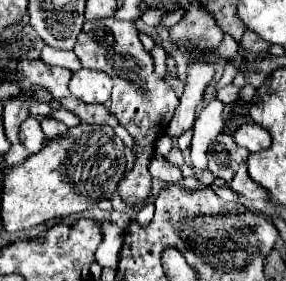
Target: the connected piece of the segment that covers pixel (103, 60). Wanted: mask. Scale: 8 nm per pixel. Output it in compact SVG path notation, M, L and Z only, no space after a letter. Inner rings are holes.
M113 17L85 21L73 51L83 67L105 71L113 79L109 111L119 119L119 125L123 125L135 137L135 167L119 183L121 199L133 205L135 201L141 201L149 195L151 175L147 171L147 163L151 159L155 141L161 135L165 135L165 127L171 121L171 115L175 113L179 99L173 93L173 89L153 73L153 59L145 53L133 21L119 21Z

